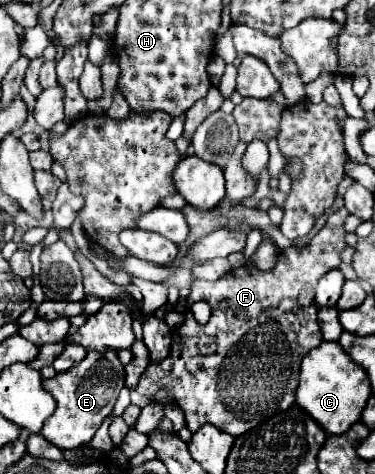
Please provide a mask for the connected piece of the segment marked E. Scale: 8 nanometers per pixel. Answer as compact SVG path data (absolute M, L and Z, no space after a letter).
M88 351L80 365L66 373L58 373L52 379L46 379L42 385L54 397L56 411L46 419L40 435L46 441L52 441L52 445L58 449L78 449L92 441L102 421L112 413L118 393L124 387L124 365L118 361L116 351L108 351L104 355Z

